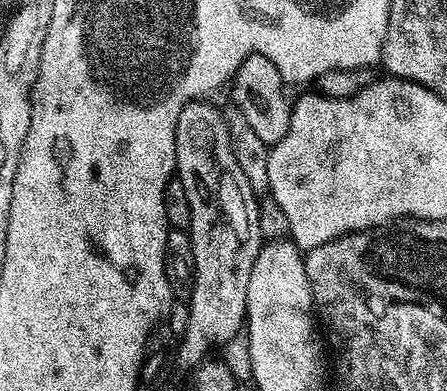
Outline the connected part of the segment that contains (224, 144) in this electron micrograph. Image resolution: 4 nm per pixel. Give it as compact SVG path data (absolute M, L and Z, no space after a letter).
M206 99L190 101L184 107L184 111L180 111L180 119L176 123L176 178L184 185L184 191L188 195L188 232L194 260L194 285L188 298L190 318L185 333L181 334L176 357L178 355L180 360L187 361L190 367L197 366L209 354L206 352L213 345L226 345L228 339L232 339L232 335L243 332L248 279L252 279L256 255L264 244L258 218L259 198L252 191L252 187L248 187L248 179L244 179L240 163L236 163L236 155L230 146L225 112L221 108L218 110L216 106L209 105L208 102Z

